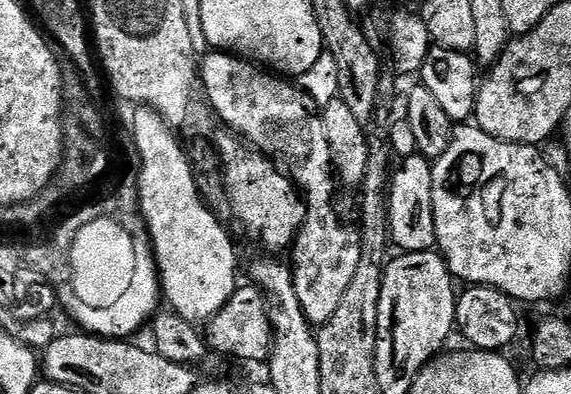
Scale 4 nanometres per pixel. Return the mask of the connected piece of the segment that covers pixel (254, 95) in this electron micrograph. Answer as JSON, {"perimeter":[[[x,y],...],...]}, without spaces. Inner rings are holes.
{"perimeter":[[[209,52],[199,62],[199,82],[203,87],[203,94],[209,97],[209,106],[226,122],[228,129],[236,137],[244,140],[253,149],[264,154],[271,162],[276,162],[286,174],[297,183],[305,199],[305,223],[301,225],[301,232],[297,241],[291,247],[293,262],[293,283],[295,296],[299,296],[299,304],[307,316],[309,325],[319,328],[335,316],[339,309],[339,300],[347,292],[351,280],[355,277],[355,270],[359,268],[361,256],[361,231],[356,225],[344,226],[337,210],[333,207],[333,184],[335,173],[333,167],[333,152],[327,140],[327,129],[319,113],[319,107],[314,102],[312,93],[304,94],[297,86],[292,86],[292,81],[262,68],[238,55],[224,52]]]}

